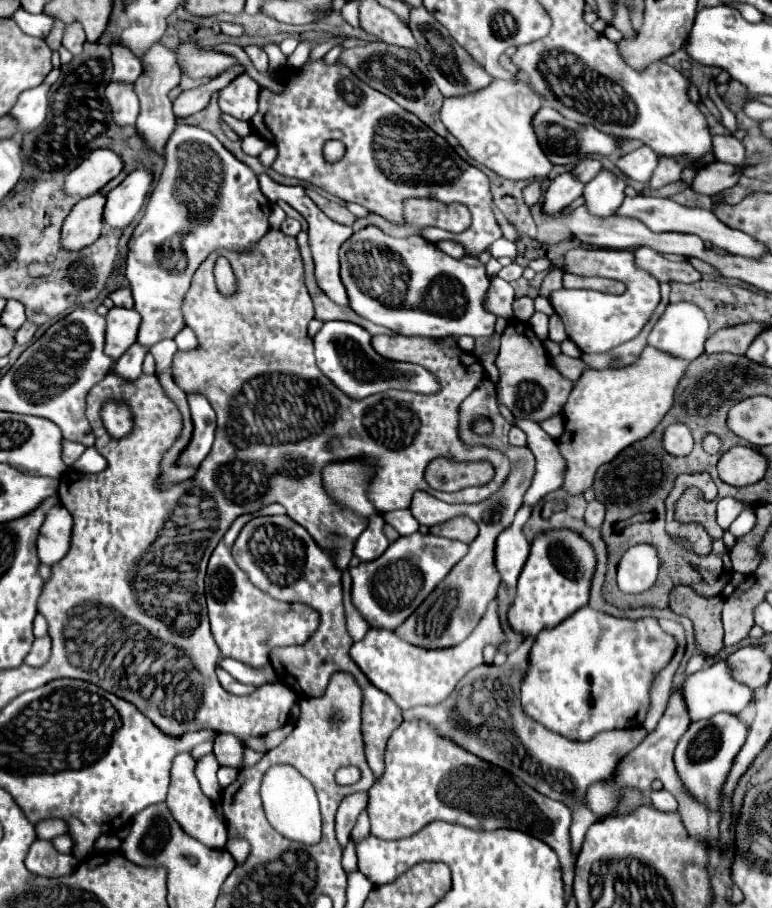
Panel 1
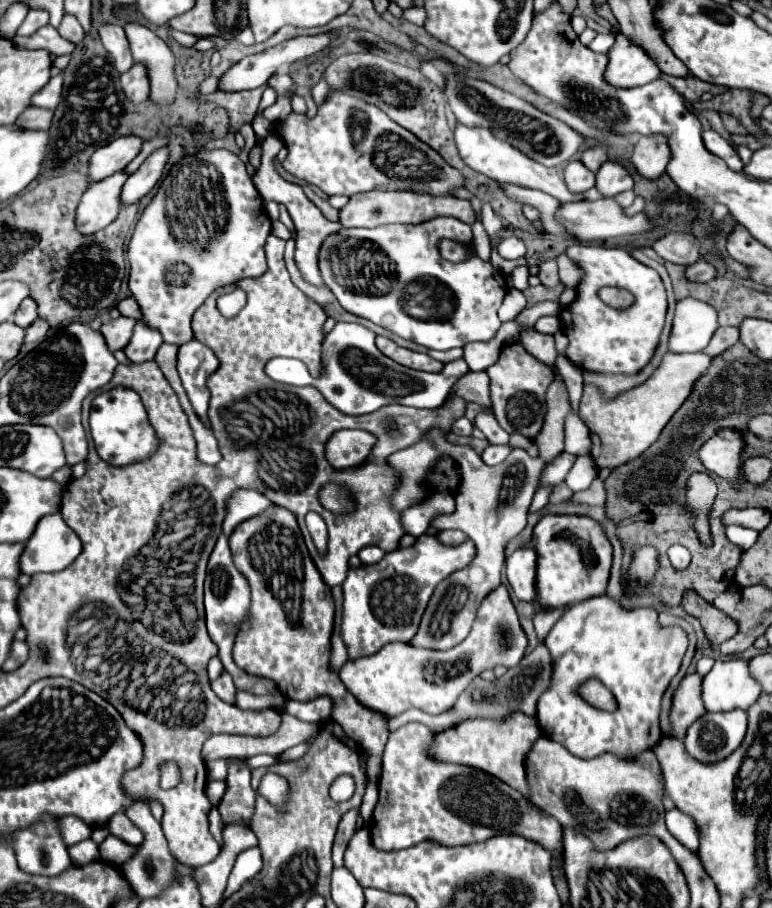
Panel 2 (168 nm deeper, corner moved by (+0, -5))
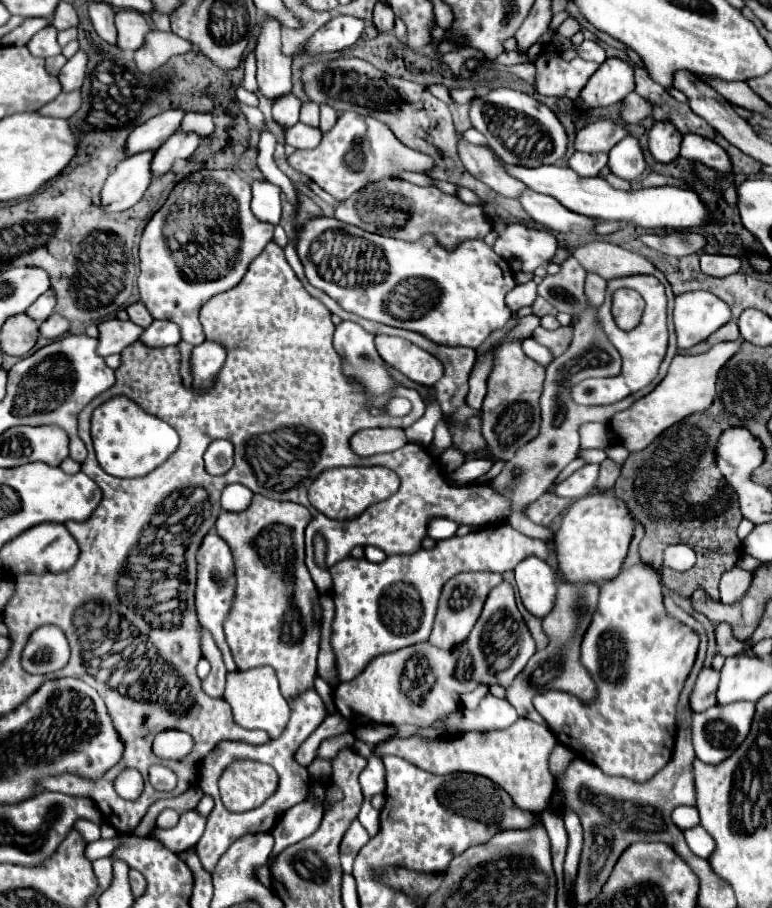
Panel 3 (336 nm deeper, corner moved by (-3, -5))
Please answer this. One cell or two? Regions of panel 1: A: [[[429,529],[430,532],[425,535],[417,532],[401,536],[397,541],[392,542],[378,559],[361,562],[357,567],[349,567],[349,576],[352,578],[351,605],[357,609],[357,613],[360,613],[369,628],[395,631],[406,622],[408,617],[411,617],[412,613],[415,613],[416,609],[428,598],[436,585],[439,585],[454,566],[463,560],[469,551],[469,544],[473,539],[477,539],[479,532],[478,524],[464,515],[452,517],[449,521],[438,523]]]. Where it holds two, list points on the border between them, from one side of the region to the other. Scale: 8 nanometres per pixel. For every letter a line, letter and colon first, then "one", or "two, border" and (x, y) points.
A: two, border (429, 533), (440, 537), (459, 539), (468, 544)

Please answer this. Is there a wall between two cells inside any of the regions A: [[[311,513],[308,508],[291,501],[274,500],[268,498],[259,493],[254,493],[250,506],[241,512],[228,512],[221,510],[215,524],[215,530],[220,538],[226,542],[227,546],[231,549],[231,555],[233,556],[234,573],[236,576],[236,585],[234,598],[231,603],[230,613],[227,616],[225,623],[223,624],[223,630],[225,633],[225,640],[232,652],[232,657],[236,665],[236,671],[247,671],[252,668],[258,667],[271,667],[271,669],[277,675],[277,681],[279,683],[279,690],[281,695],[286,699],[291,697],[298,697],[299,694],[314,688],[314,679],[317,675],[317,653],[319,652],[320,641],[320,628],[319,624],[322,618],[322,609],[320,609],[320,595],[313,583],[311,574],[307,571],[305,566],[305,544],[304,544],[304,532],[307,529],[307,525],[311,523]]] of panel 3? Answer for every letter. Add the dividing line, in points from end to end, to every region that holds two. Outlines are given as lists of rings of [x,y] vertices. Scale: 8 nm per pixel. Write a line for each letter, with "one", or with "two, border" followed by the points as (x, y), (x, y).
A: one

